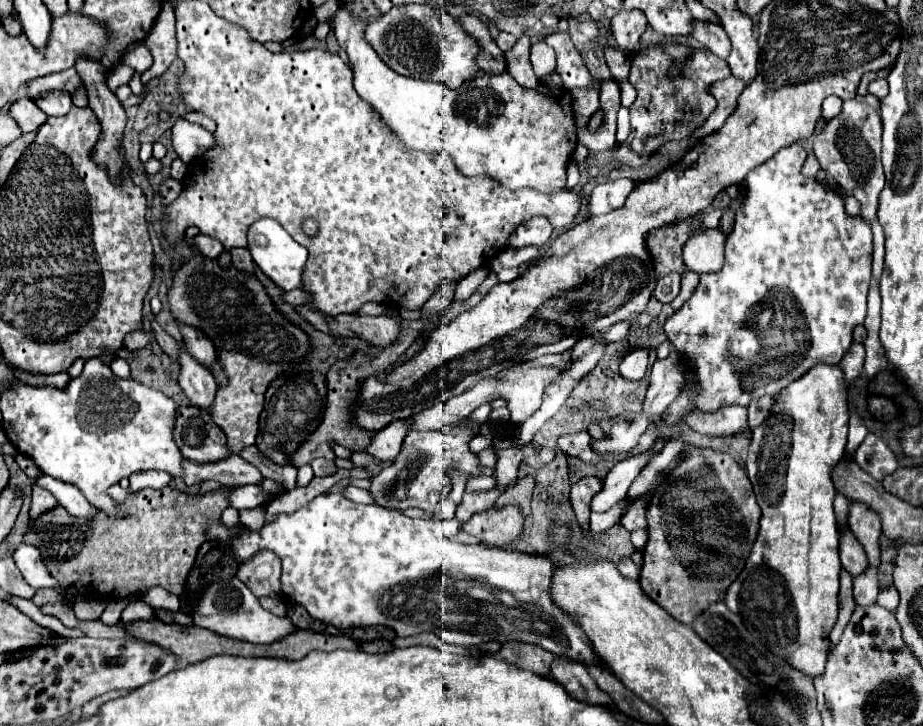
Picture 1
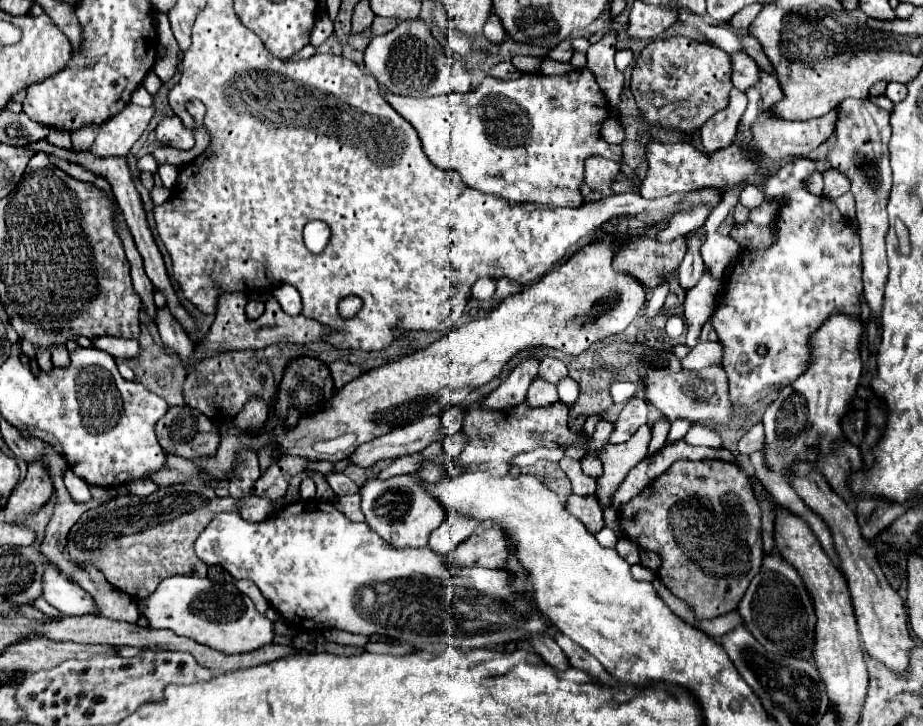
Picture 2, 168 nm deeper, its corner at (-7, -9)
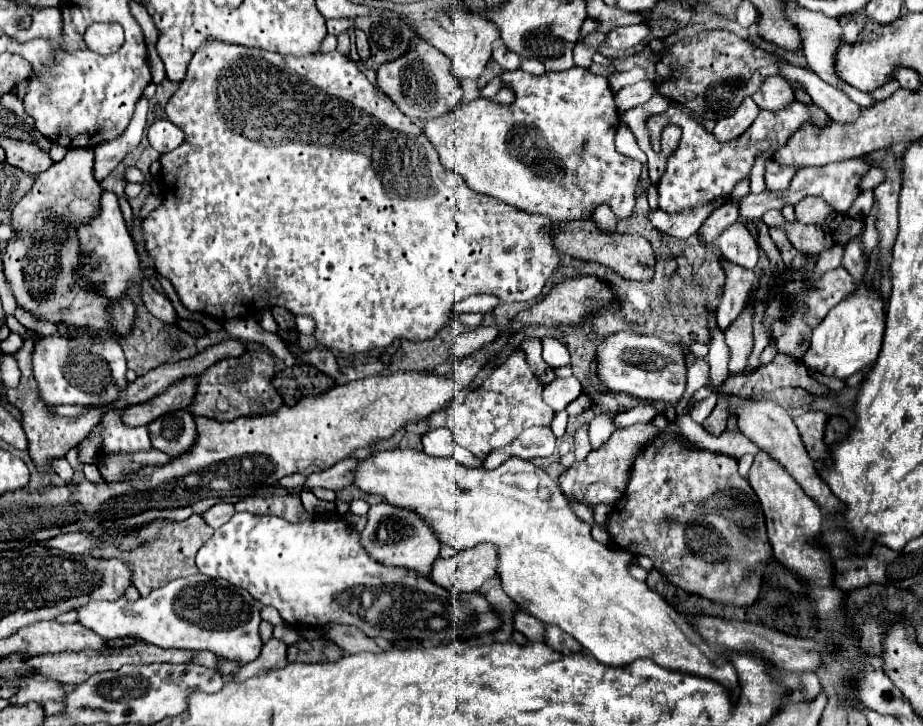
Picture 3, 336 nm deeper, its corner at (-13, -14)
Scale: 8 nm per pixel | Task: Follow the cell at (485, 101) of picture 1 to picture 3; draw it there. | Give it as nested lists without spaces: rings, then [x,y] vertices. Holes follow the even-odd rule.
[[[580,66],[542,76],[516,70],[515,75],[506,77],[503,72],[500,78],[516,96],[510,106],[492,106],[492,102],[478,98],[426,122],[424,132],[440,154],[442,164],[464,176],[474,192],[498,198],[500,202],[530,214],[544,214],[552,222],[590,220],[600,204],[608,204],[618,220],[630,218],[636,204],[636,186],[640,182],[642,164],[618,154],[614,148],[618,110],[608,80]]]

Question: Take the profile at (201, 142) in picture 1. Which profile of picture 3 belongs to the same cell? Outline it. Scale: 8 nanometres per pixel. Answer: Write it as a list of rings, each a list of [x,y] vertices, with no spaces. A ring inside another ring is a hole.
[[[156,120],[154,124],[148,126],[146,138],[154,150],[164,154],[164,152],[172,152],[182,144],[184,132],[180,132],[180,128],[176,128],[176,124],[168,120]]]

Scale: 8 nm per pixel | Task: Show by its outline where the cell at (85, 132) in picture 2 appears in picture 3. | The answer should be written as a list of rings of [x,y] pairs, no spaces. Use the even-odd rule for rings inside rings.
[[[88,148],[68,150],[62,162],[52,164],[38,176],[32,190],[20,200],[12,212],[12,226],[26,236],[14,238],[6,244],[2,254],[6,280],[16,296],[18,306],[32,312],[38,318],[50,322],[68,322],[82,328],[108,328],[114,326],[116,336],[128,334],[134,318],[134,304],[128,298],[120,298],[108,314],[108,300],[88,290],[76,276],[80,262],[80,248],[76,244],[76,224],[88,222],[98,212],[100,184],[92,176],[94,154]]]

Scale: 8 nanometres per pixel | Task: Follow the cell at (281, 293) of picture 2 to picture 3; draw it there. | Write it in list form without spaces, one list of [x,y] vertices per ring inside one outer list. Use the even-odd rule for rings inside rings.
[[[306,314],[296,316],[296,318],[294,318],[294,326],[296,326],[296,332],[298,332],[298,334],[306,334],[306,336],[312,336],[314,330],[316,330],[314,320],[312,320],[310,316],[306,316]]]

